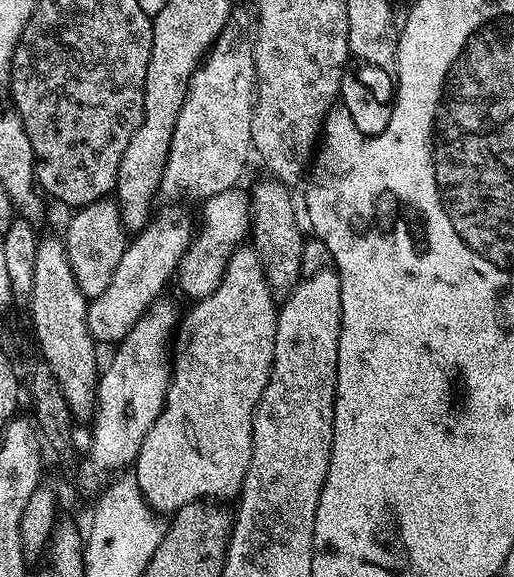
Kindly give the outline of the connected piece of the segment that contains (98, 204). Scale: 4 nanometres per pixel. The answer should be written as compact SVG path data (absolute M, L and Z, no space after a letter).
M103 198L85 204L71 216L74 217L67 222L66 236L64 235L68 262L72 266L78 289L86 295L87 301L92 301L100 298L104 290L108 290L112 274L116 274L116 266L120 266L120 258L124 258L128 233L122 225L118 201L114 198Z

